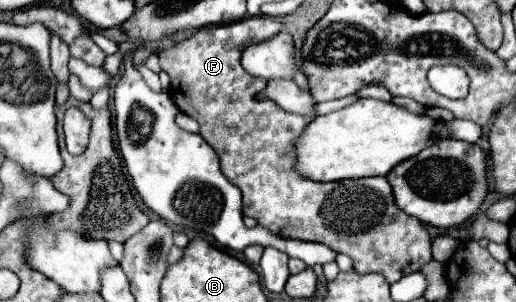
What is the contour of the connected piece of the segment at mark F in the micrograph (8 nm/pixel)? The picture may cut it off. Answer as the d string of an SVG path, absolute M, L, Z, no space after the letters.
M249 16L247 20L237 20L237 22L223 24L223 26L205 26L205 28L199 28L199 30L197 30L193 36L189 36L187 40L183 40L183 42L179 42L179 44L175 44L175 46L171 46L171 48L159 52L161 70L165 70L165 72L171 76L171 90L169 90L169 94L173 96L173 100L175 100L175 104L179 106L181 112L189 114L191 118L195 118L195 120L199 122L199 126L201 126L199 134L201 134L201 136L205 138L205 142L209 142L209 144L215 148L215 152L219 154L223 174L225 174L225 176L227 176L227 178L229 178L229 180L243 192L243 214L245 214L245 216L253 216L261 226L269 228L269 230L271 230L273 234L277 234L277 236L283 236L283 238L297 238L297 240L309 240L309 242L321 242L321 244L333 248L335 252L347 254L347 256L353 258L355 270L357 270L359 274L381 272L389 284L401 280L403 276L407 276L407 274L411 274L411 272L417 272L421 266L425 266L425 264L433 258L433 256L431 256L431 236L429 236L429 232L427 232L427 228L425 228L423 222L415 220L413 216L407 216L405 212L401 212L401 210L397 208L395 198L393 198L393 192L391 192L391 184L387 184L385 178L343 180L343 182L327 182L327 184L319 184L319 182L315 182L315 180L307 180L307 178L299 176L299 172L297 172L297 168L295 168L295 160L297 160L297 156L295 156L295 142L297 142L297 138L301 136L303 128L307 126L305 118L299 116L299 114L283 112L273 100L263 98L261 92L265 90L267 82L257 82L257 78L251 76L251 74L247 74L247 72L243 70L241 62L239 62L239 60L241 60L241 52L243 52L243 48L245 48L247 44L269 40L269 36L275 36L275 34L279 34L279 32L283 32L283 24L281 24L279 20L273 20L273 18L261 18L261 16L255 16L255 18Z

